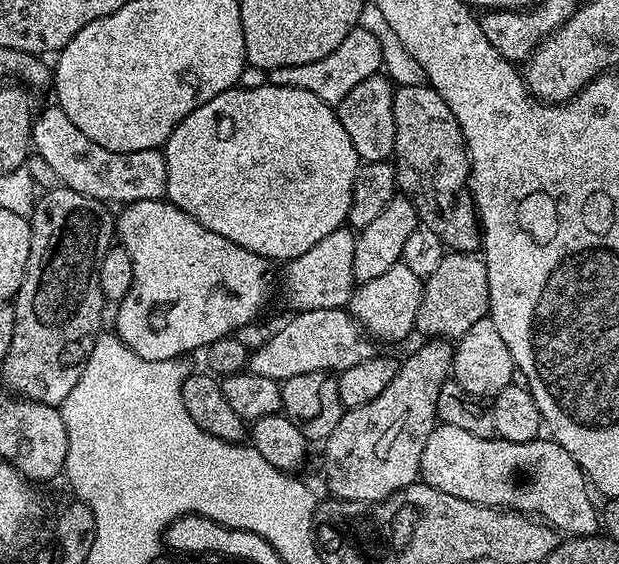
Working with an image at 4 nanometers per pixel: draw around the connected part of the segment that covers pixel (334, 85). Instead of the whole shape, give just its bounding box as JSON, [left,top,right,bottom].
[265,28,382,108]

